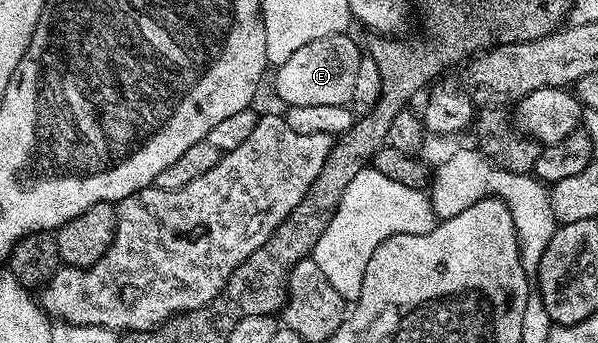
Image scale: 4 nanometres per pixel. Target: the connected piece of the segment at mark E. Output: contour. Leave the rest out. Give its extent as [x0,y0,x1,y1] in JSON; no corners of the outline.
[272,35,362,106]

